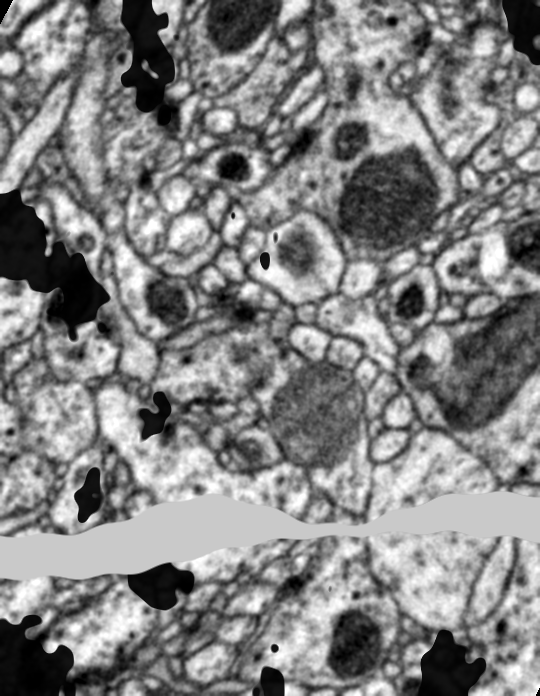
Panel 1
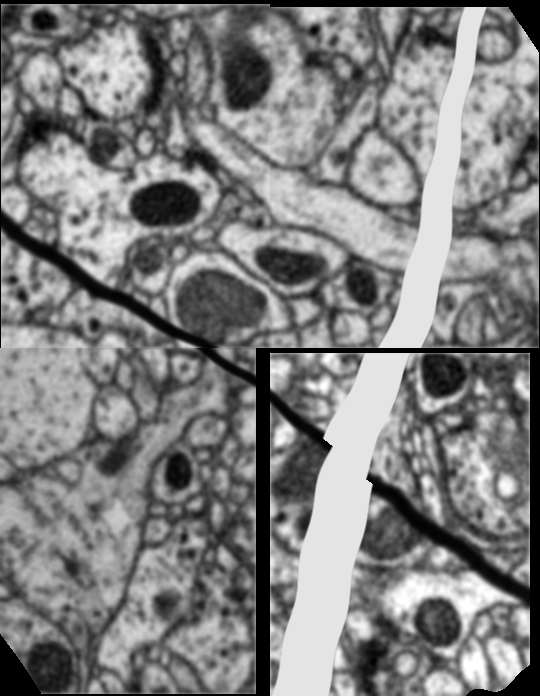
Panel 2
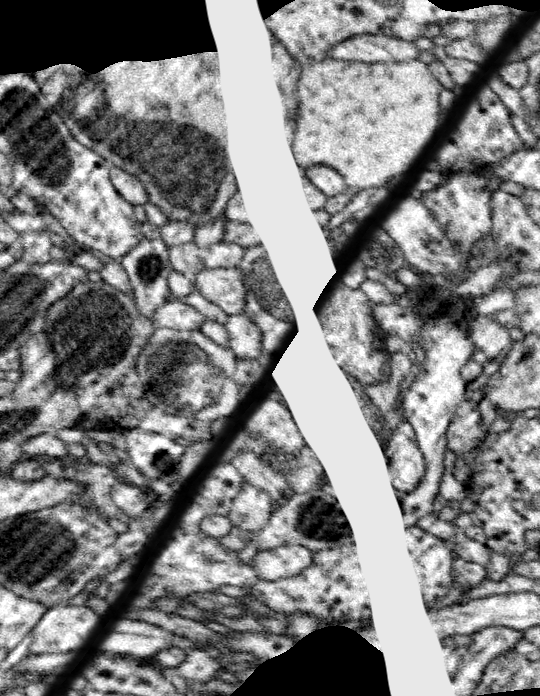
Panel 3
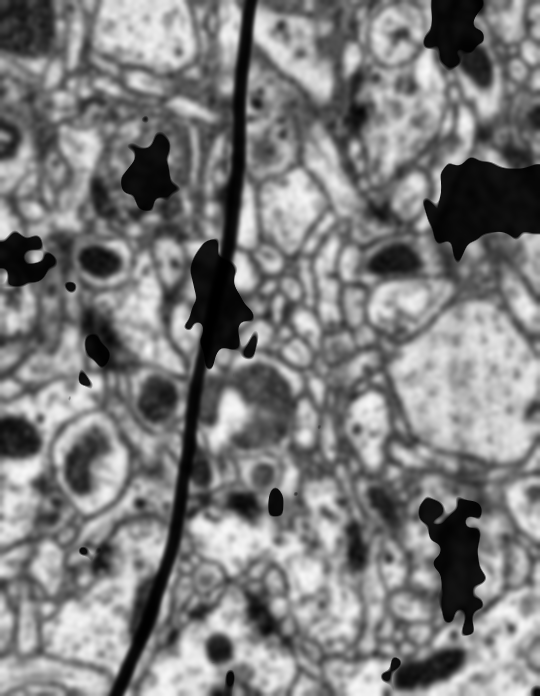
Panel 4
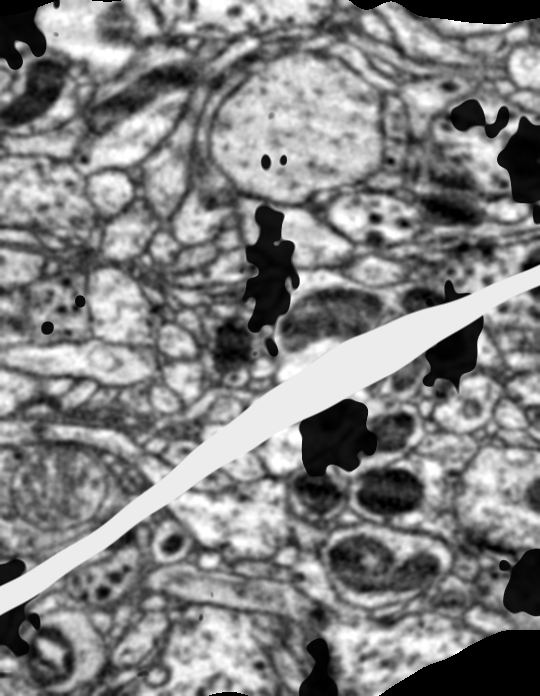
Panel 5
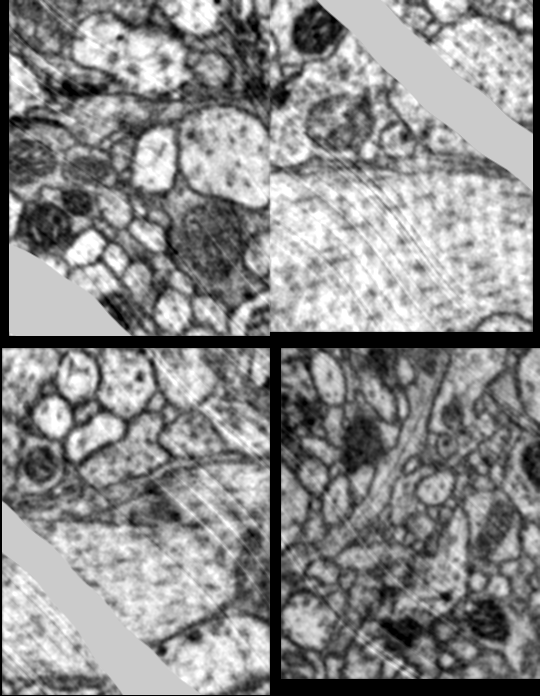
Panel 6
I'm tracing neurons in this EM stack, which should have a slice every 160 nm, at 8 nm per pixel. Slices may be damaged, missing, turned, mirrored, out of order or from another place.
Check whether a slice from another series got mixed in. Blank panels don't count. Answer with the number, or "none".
6

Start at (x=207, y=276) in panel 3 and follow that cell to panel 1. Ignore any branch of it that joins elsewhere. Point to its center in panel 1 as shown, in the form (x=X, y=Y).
(x=345, y=352)

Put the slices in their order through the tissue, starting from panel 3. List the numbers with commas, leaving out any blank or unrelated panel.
3, 1, 2, 4, 5

